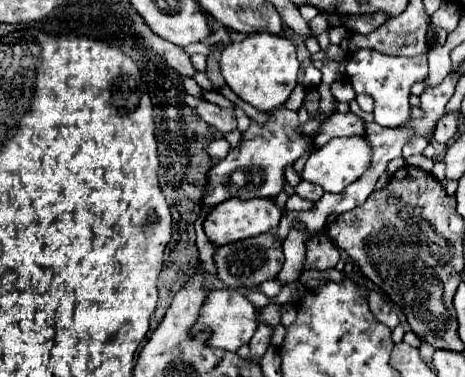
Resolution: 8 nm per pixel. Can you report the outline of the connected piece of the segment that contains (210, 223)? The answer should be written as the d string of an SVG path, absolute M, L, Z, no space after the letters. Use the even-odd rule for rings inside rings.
M229 198L211 208L211 212L203 224L203 230L213 244L223 246L223 244L231 244L237 240L265 234L265 232L275 232L279 226L279 218L281 218L281 210L277 210L273 200L269 200L269 198L257 198L257 200Z

